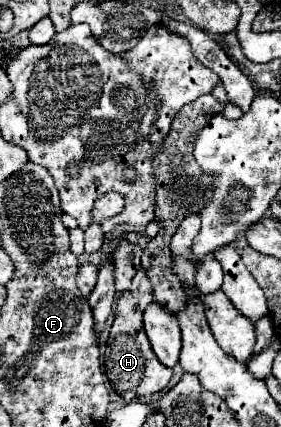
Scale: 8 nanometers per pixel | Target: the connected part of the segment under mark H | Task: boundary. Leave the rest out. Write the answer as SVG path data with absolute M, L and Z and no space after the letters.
M139 269L131 287L117 297L115 321L113 321L113 327L111 327L111 333L107 339L107 349L105 349L105 371L111 381L111 387L127 403L131 403L139 397L147 397L151 393L163 391L163 365L159 363L159 359L155 357L155 353L147 341L147 335L143 331L143 319L141 319L147 303L151 303L151 301L153 301L151 279L147 277L145 271Z

